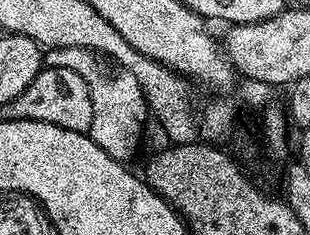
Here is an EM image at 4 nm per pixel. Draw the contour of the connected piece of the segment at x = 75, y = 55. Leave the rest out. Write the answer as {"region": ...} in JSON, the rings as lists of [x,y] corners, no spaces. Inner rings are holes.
{"region":[[[58,47],[44,52],[45,67],[74,70],[87,82],[93,103],[93,121],[88,135],[106,154],[124,164],[135,154],[136,146],[141,145],[150,114],[148,104],[139,83],[127,69],[111,72],[99,61],[101,59],[96,52],[84,47]]]}

